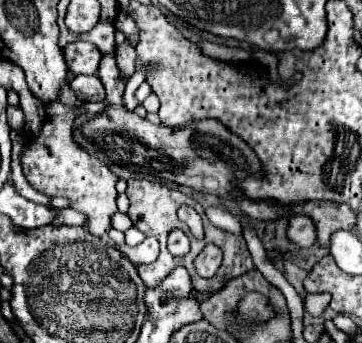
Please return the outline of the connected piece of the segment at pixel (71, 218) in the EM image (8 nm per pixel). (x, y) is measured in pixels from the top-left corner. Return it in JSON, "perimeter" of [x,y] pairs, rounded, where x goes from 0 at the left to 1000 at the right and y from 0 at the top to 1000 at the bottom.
{"perimeter":[[[185,603],[185,609],[169,609],[169,633],[146,656],[169,656],[169,650],[185,650],[185,656],[235,656],[240,633],[224,615],[207,615],[207,609]]]}

